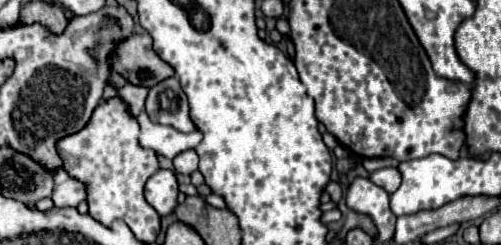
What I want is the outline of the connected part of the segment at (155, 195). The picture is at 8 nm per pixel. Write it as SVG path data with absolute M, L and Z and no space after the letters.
M158 170L150 176L146 182L146 200L160 216L172 214L178 204L178 182L174 172Z

